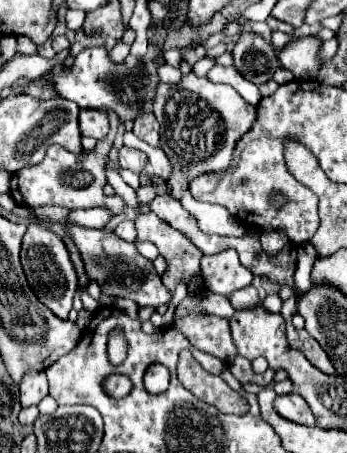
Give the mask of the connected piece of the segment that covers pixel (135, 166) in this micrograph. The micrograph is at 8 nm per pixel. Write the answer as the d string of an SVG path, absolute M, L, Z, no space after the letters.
M123 146L119 150L119 164L121 164L121 168L127 168L127 170L131 170L135 174L141 174L145 162L147 162L147 156L143 152L135 150L135 148Z

